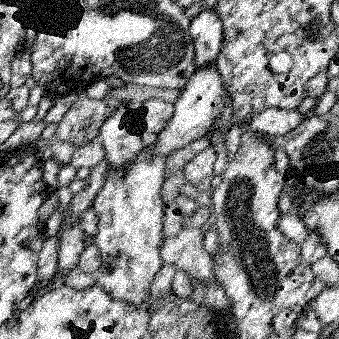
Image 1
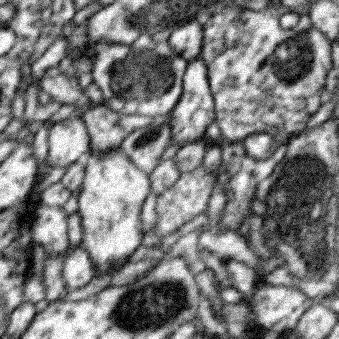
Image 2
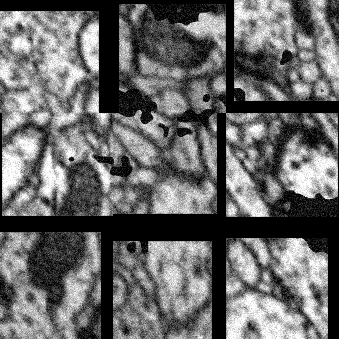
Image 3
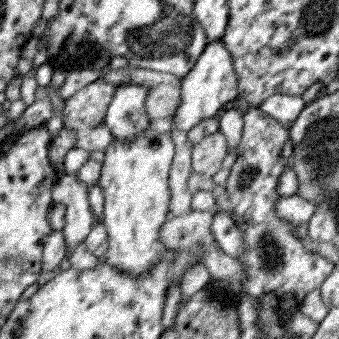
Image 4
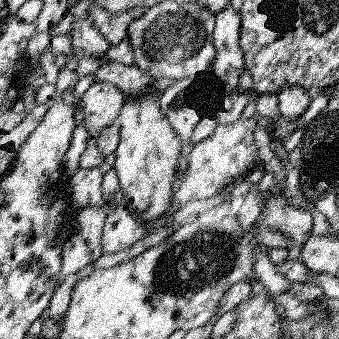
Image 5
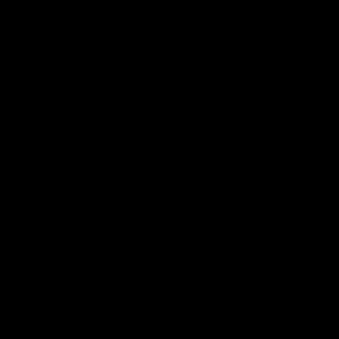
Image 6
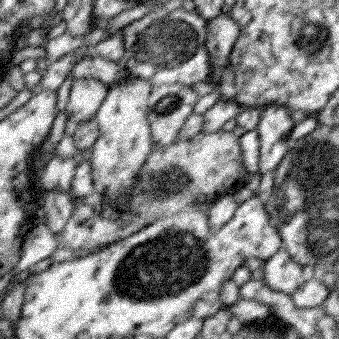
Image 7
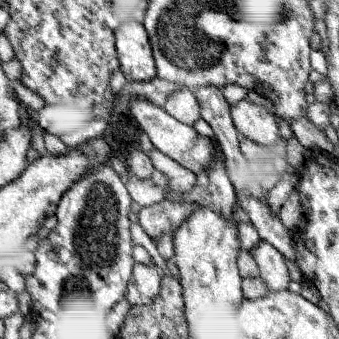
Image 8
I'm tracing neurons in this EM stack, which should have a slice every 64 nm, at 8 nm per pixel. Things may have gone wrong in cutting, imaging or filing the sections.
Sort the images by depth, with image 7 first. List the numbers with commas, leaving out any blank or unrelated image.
7, 5, 2, 4, 1, 3, 8

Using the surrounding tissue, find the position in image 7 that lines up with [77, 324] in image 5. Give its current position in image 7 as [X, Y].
[30, 314]

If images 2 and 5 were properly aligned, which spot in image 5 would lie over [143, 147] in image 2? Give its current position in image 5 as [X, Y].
[176, 108]

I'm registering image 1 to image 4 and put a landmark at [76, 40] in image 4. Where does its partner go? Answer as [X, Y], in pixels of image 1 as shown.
[69, 56]

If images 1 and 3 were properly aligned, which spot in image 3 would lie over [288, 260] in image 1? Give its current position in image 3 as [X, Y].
[20, 238]

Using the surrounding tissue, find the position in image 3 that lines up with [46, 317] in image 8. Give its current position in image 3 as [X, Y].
[17, 295]

